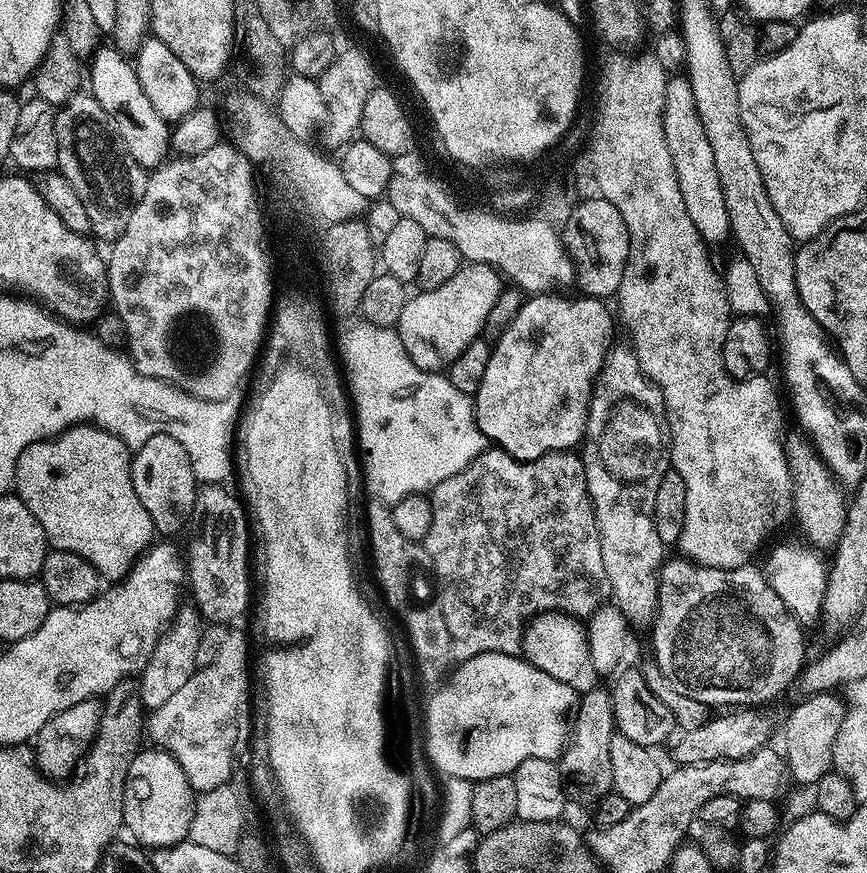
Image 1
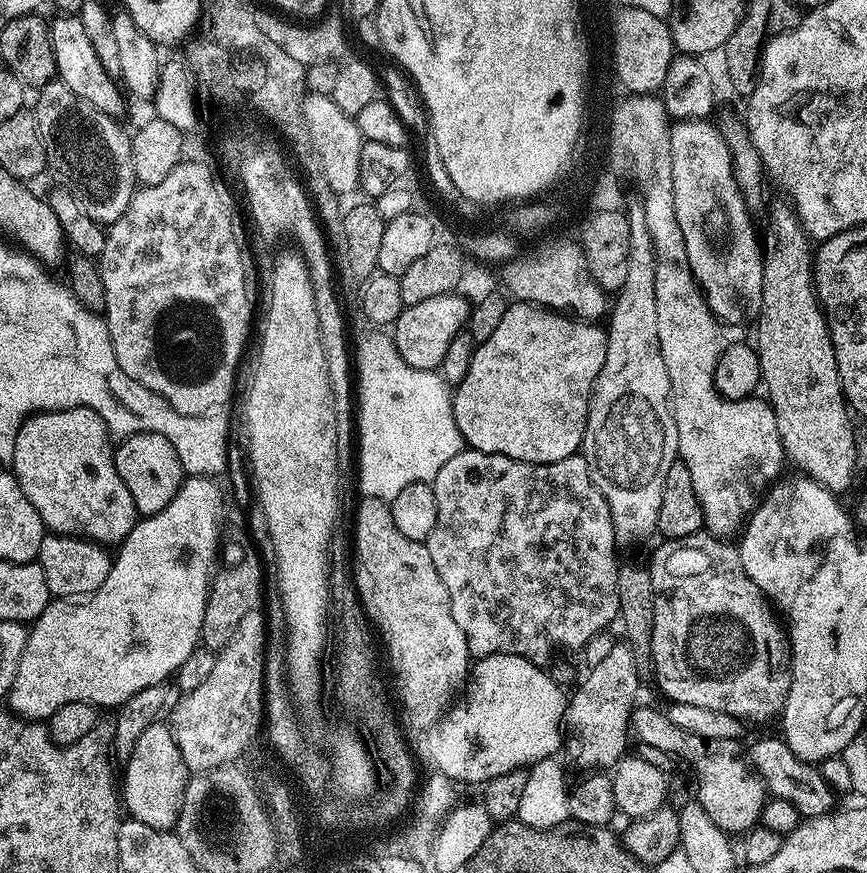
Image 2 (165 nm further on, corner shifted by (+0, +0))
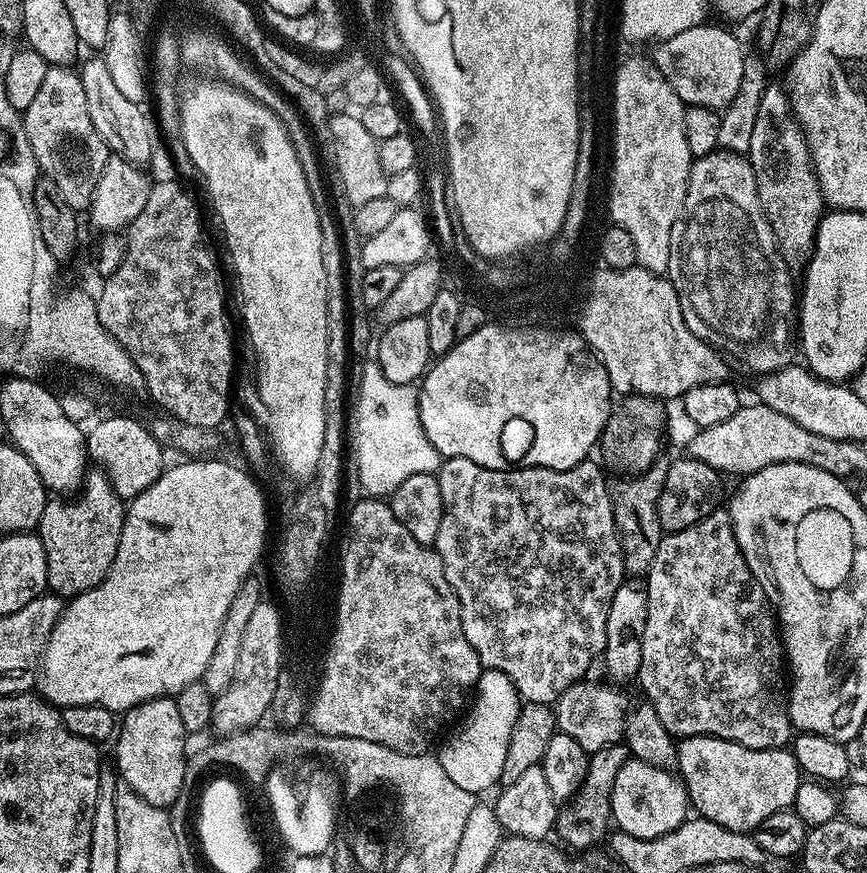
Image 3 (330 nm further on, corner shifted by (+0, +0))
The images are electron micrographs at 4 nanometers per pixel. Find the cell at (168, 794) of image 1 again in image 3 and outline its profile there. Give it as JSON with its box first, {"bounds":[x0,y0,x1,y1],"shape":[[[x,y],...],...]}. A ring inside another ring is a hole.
{"bounds":[114,699,190,809],"shape":[[[175,699],[147,700],[129,708],[119,721],[118,735],[114,740],[114,768],[119,779],[131,792],[150,802],[150,806],[171,809],[184,787],[184,766],[190,752],[187,739]]]}

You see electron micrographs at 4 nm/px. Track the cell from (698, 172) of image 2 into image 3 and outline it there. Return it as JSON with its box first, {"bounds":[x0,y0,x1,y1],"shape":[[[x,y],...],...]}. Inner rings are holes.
{"bounds":[666,150,798,374],"shape":[[[717,150],[693,159],[690,182],[686,190],[686,202],[680,212],[678,227],[672,237],[672,257],[666,275],[676,287],[684,321],[695,336],[702,338],[721,353],[727,354],[733,361],[736,359],[742,367],[749,368],[750,371],[756,372],[755,374],[779,372],[781,368],[788,367],[793,359],[792,344],[794,348],[794,317],[798,312],[798,288],[795,283],[792,285],[793,269],[789,268],[788,263],[782,258],[770,222],[762,210],[762,202],[758,202],[758,182],[754,178],[754,170],[750,166],[750,162],[741,153]]]}

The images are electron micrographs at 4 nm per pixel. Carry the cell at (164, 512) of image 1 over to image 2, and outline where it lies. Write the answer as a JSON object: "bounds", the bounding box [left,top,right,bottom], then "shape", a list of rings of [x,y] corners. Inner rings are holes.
{"bounds":[114,432,186,517],"shape":[[[136,432],[133,436],[123,437],[115,445],[114,455],[118,478],[126,482],[126,490],[130,490],[130,498],[134,498],[134,506],[141,517],[166,510],[186,479],[178,450],[174,450],[174,446],[170,446],[170,438],[162,438],[162,434]]]}

